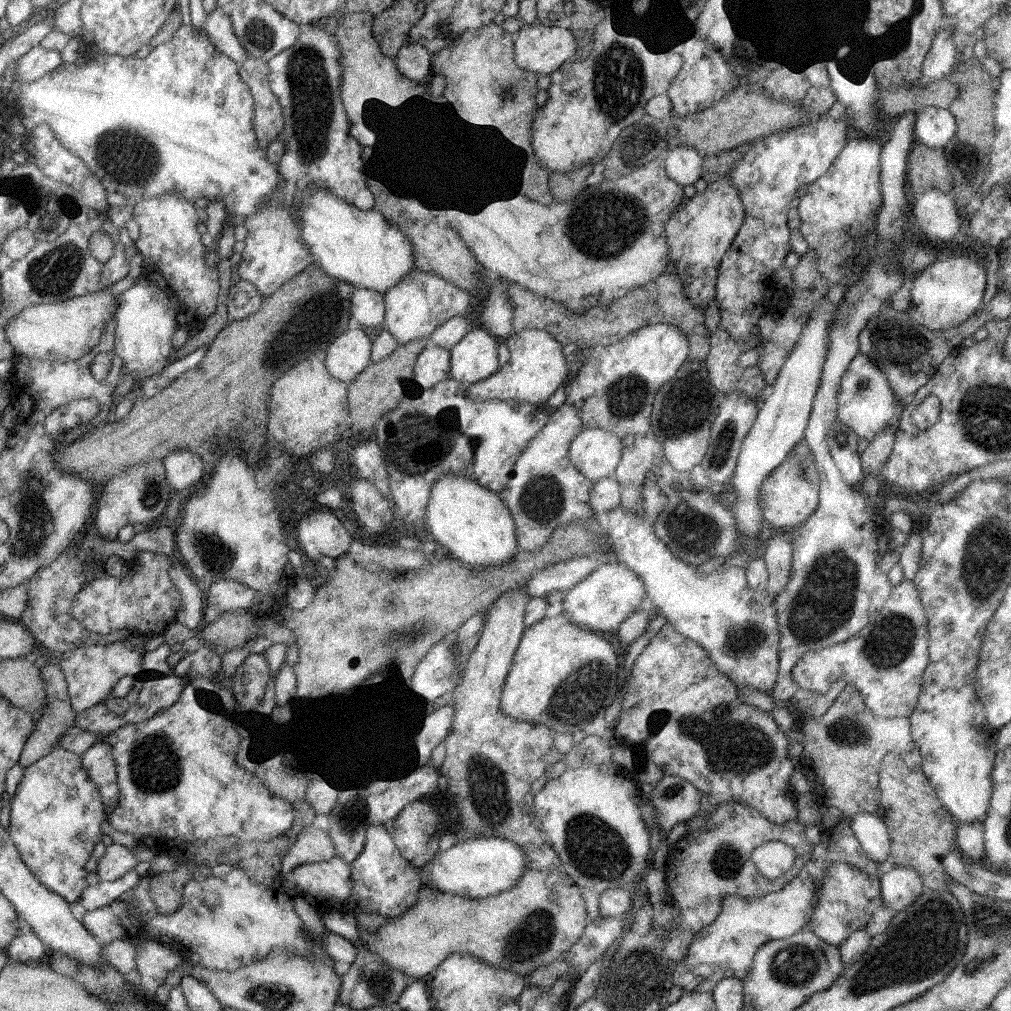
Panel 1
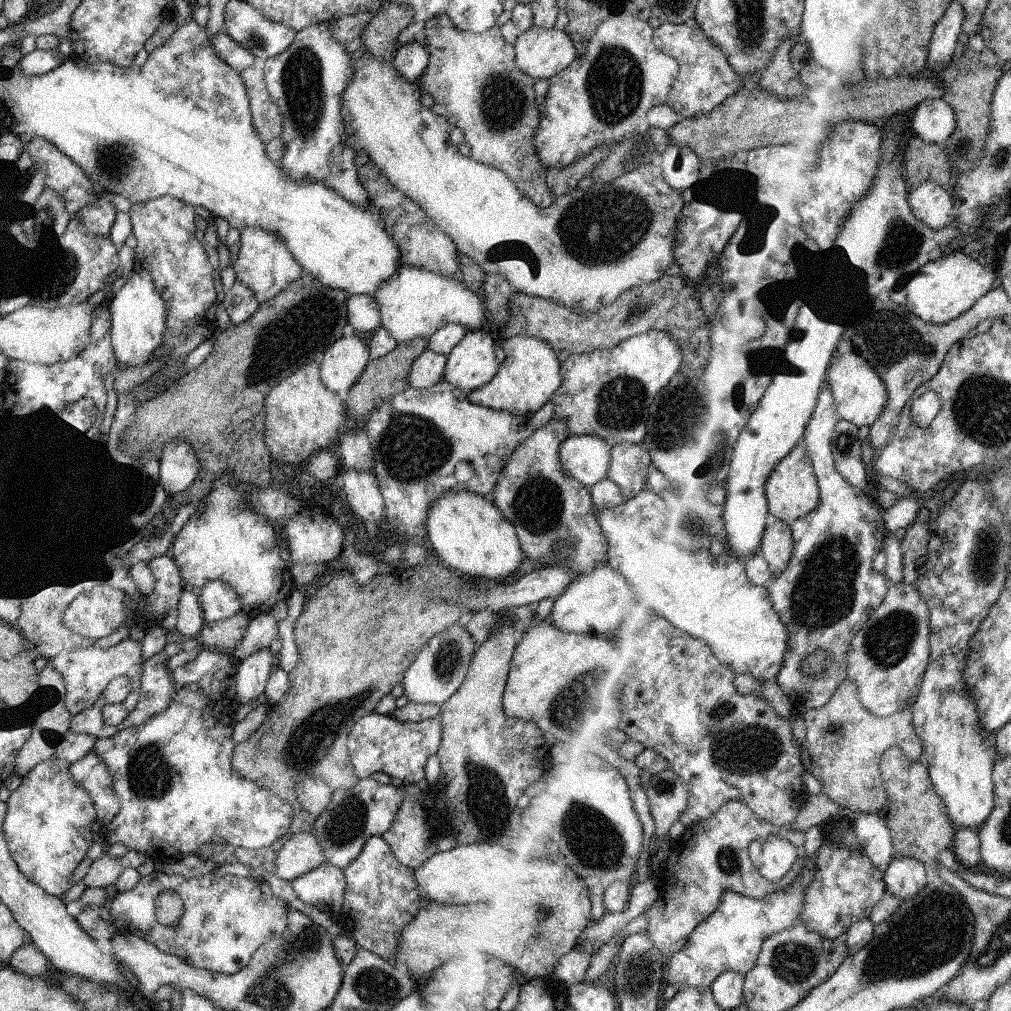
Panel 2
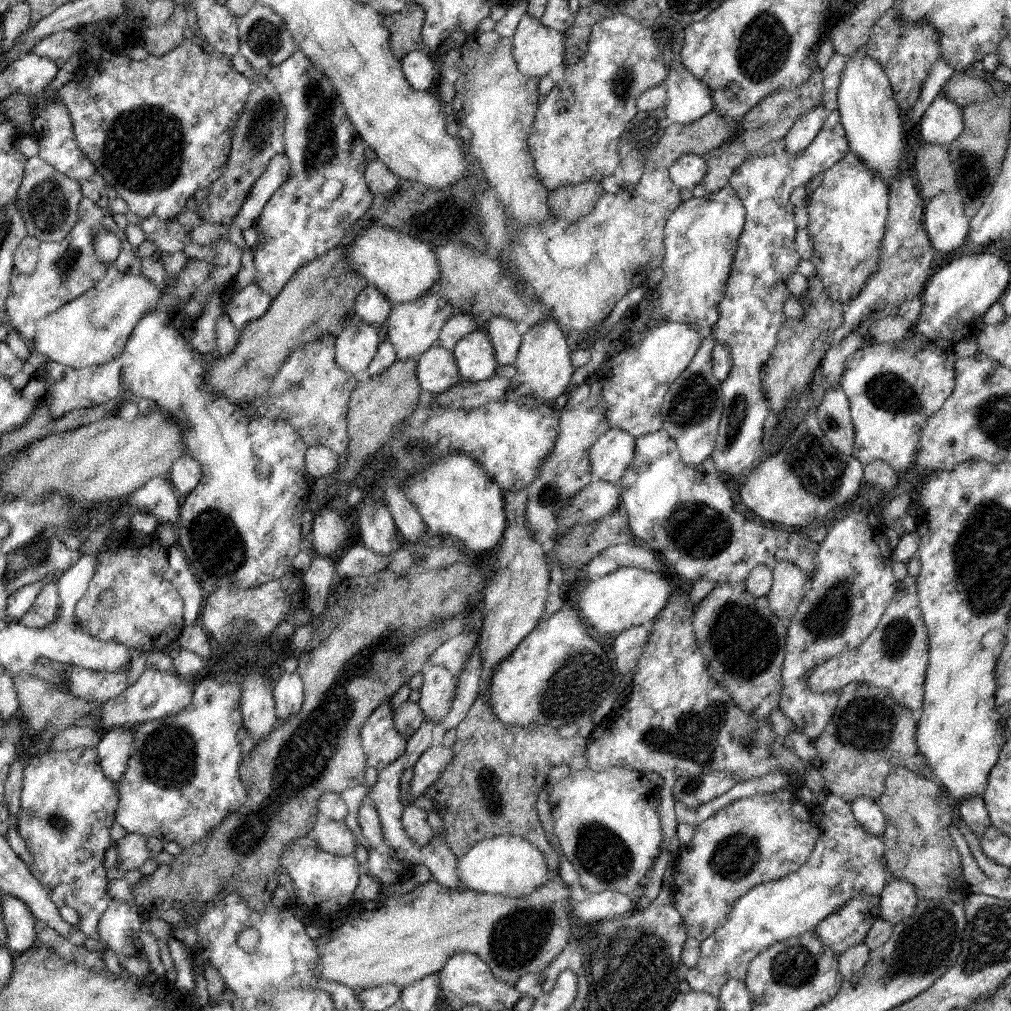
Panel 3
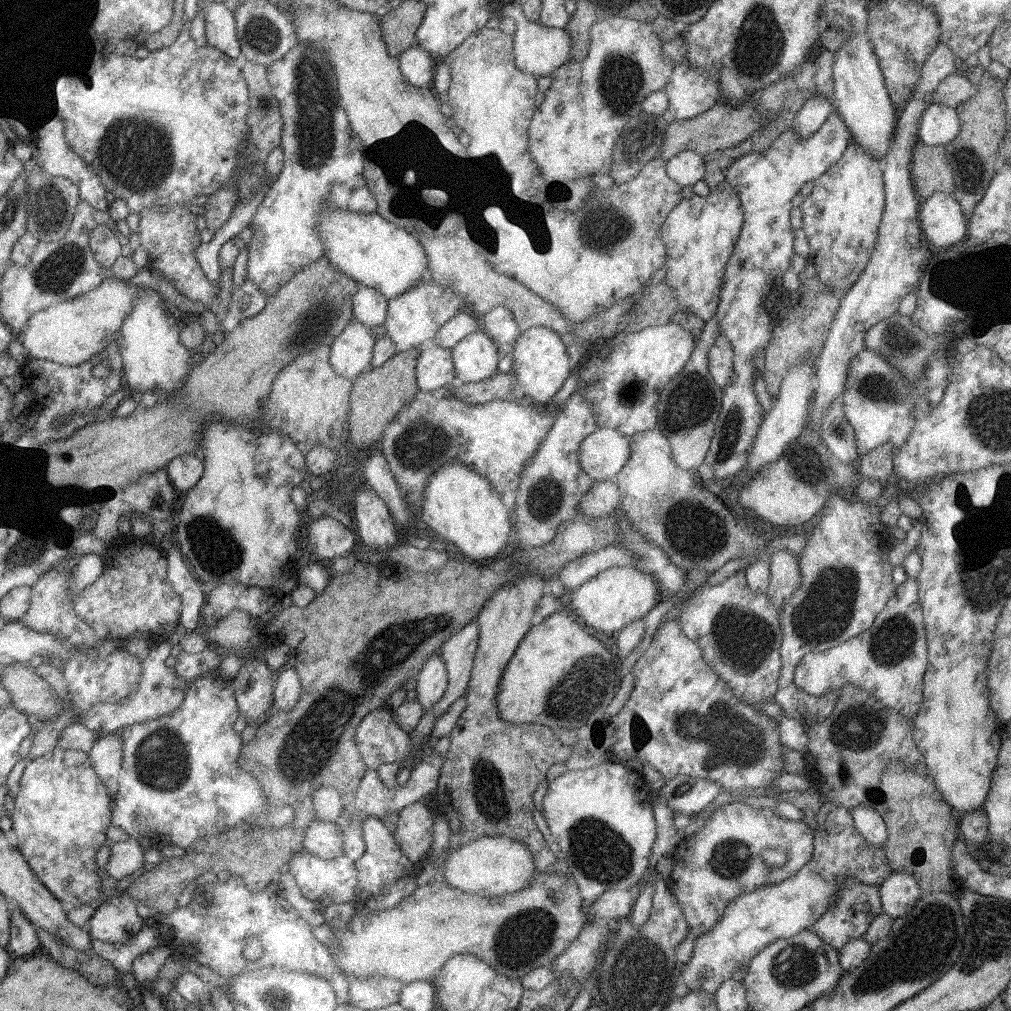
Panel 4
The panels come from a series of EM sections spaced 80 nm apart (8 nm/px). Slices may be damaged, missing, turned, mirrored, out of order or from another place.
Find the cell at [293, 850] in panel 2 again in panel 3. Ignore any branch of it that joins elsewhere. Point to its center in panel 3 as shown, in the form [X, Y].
[335, 837]

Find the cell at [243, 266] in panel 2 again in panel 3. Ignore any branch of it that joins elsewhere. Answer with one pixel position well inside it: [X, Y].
[327, 193]

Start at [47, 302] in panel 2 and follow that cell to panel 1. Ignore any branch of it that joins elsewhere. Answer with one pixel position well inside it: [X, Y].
[60, 270]

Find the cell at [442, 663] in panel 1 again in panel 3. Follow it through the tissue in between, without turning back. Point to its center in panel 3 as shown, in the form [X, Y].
[438, 693]

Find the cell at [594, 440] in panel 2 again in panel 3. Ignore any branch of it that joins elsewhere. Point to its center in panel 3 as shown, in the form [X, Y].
[612, 455]

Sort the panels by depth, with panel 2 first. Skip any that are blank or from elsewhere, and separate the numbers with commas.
2, 1, 4, 3

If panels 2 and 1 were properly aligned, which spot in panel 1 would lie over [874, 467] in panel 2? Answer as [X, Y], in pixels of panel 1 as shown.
[872, 472]

